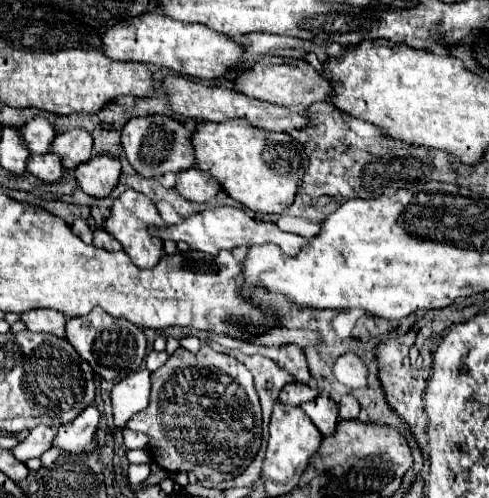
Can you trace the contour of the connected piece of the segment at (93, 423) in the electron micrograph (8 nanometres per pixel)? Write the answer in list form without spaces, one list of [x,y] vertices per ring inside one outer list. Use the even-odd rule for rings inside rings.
[[[89,406],[75,418],[75,422],[67,422],[63,426],[57,426],[55,442],[53,446],[69,452],[69,454],[83,454],[83,452],[93,452],[97,450],[97,434],[99,430],[99,410],[97,406]]]

